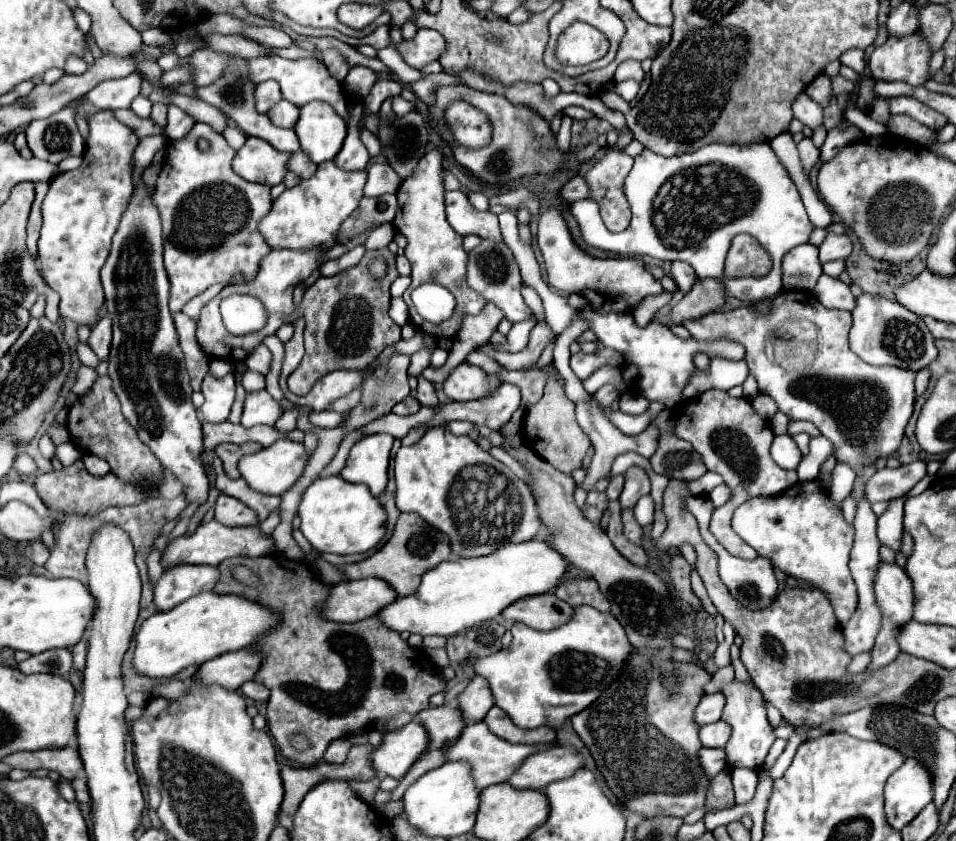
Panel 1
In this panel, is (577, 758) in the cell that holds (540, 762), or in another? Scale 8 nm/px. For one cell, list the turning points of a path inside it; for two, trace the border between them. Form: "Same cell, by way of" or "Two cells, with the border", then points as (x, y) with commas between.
Same cell, by way of (545, 761)

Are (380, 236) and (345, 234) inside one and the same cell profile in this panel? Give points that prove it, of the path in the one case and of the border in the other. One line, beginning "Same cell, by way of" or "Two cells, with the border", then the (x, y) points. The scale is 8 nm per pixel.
Two cells, with the border (366, 233), (368, 232), (368, 230), (371, 230), (376, 226), (385, 223), (392, 223)

